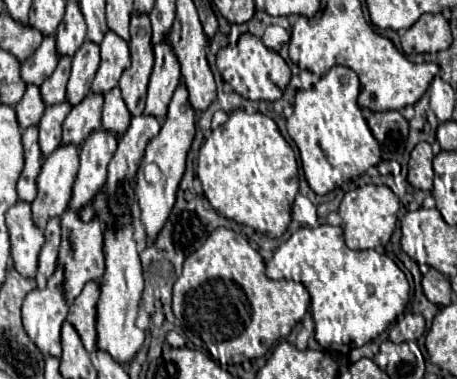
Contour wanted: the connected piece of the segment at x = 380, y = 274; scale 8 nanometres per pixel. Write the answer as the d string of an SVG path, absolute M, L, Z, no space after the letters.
M323 224L323 226L319 226L319 228L299 228L297 232L293 232L291 238L289 238L287 242L283 242L283 244L275 250L271 262L267 264L267 276L269 276L271 280L283 280L283 278L287 278L287 280L301 282L301 284L307 288L307 292L311 294L311 314L313 314L315 325L315 339L321 344L321 348L323 348L325 352L349 354L353 348L365 346L367 342L371 342L373 338L377 338L387 326L391 326L391 324L397 320L399 314L402 315L404 313L407 300L409 300L409 284L407 284L407 278L405 278L405 274L401 272L401 268L399 268L389 256L377 254L375 250L349 250L347 244L345 244L345 240L343 240L343 230L341 230L341 226L331 226L331 224Z

